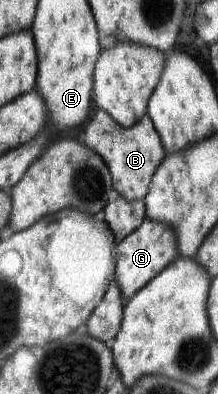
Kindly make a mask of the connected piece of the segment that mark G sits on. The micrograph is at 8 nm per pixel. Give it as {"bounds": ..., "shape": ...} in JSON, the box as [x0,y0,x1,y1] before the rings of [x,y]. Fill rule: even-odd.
{"bounds":[115,219,179,301],"shape":[[[148,219],[117,243],[117,266],[115,267],[115,280],[120,288],[124,301],[128,301],[139,292],[150,280],[153,280],[174,258],[179,255],[177,250],[177,237],[167,224],[153,222]]]}

